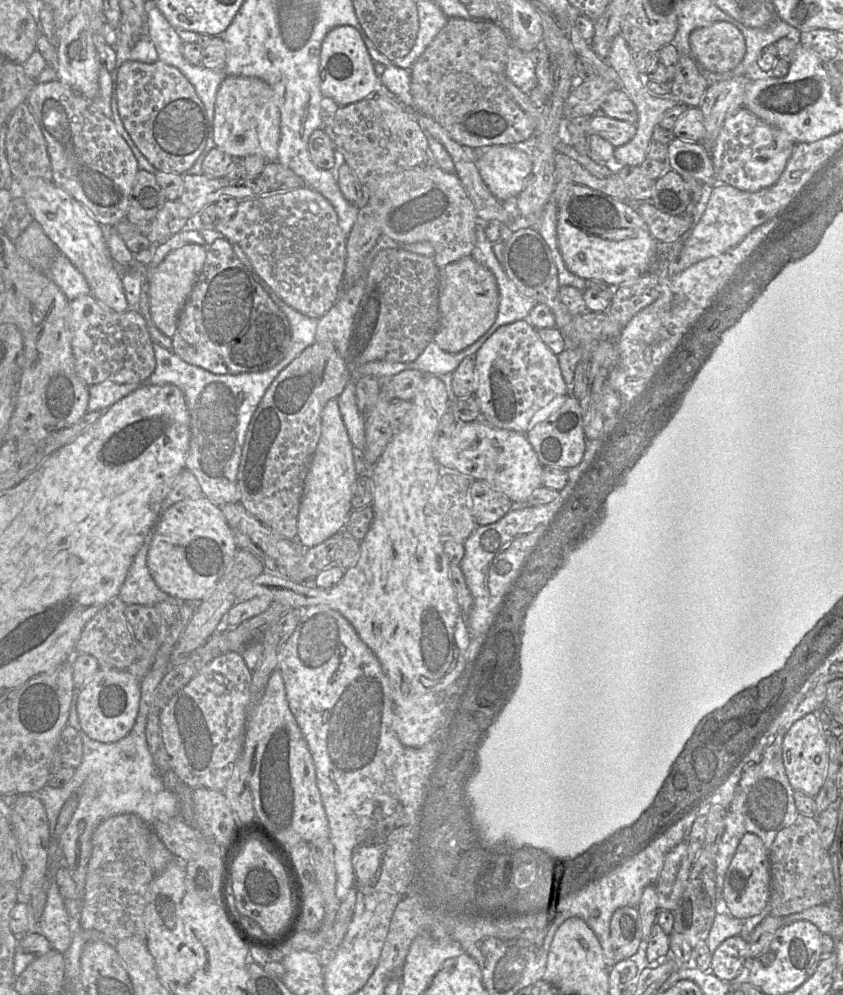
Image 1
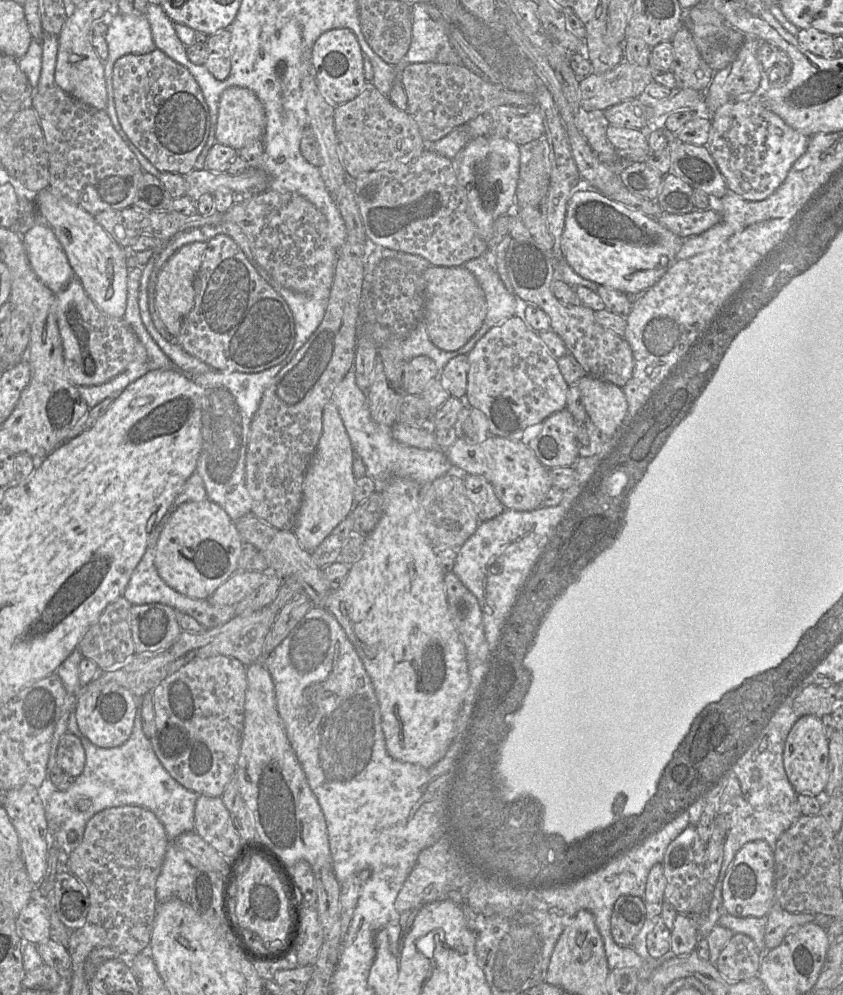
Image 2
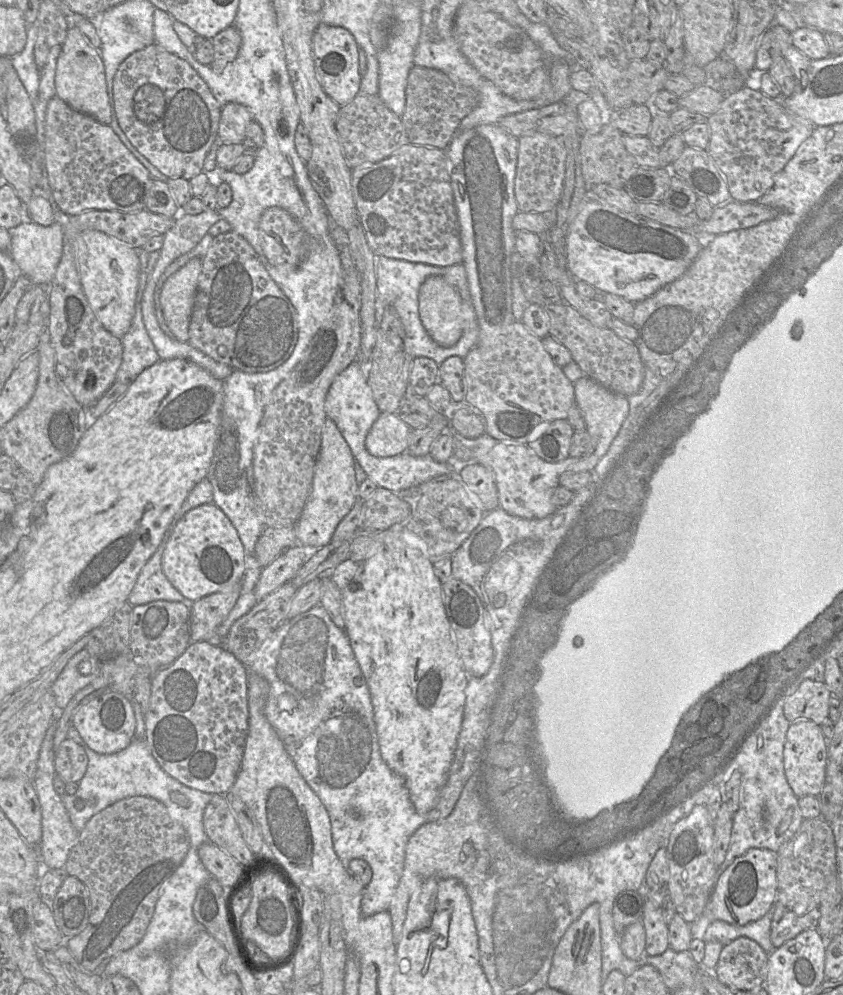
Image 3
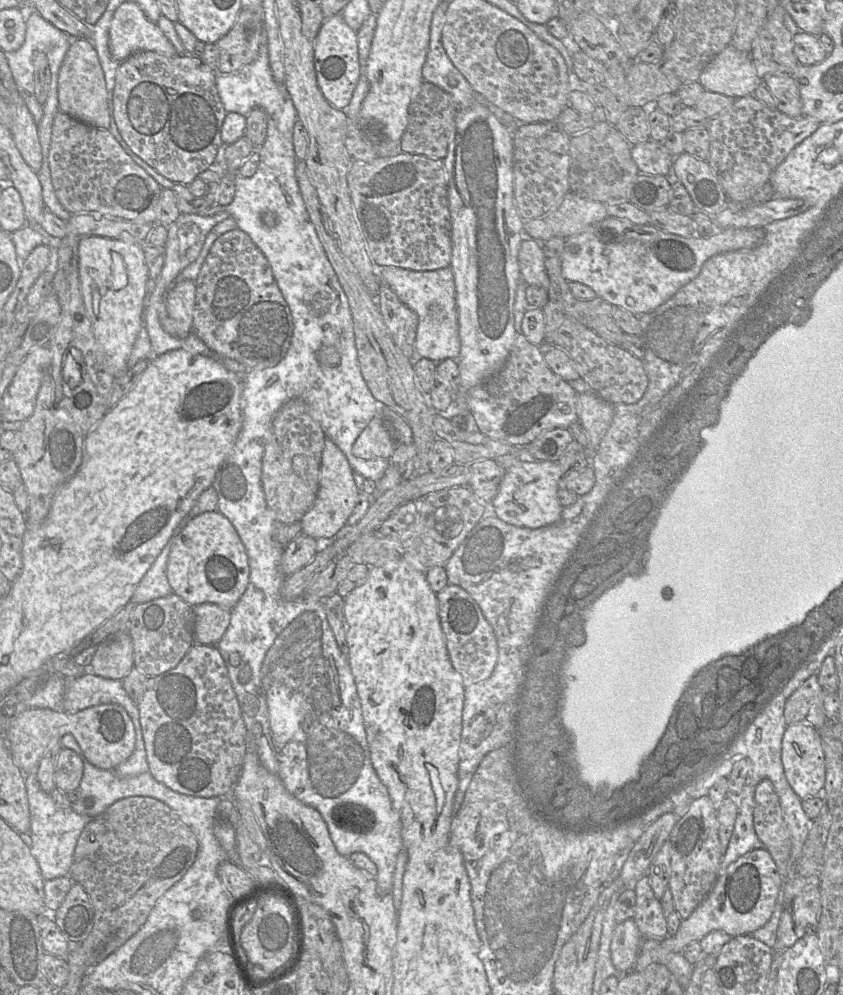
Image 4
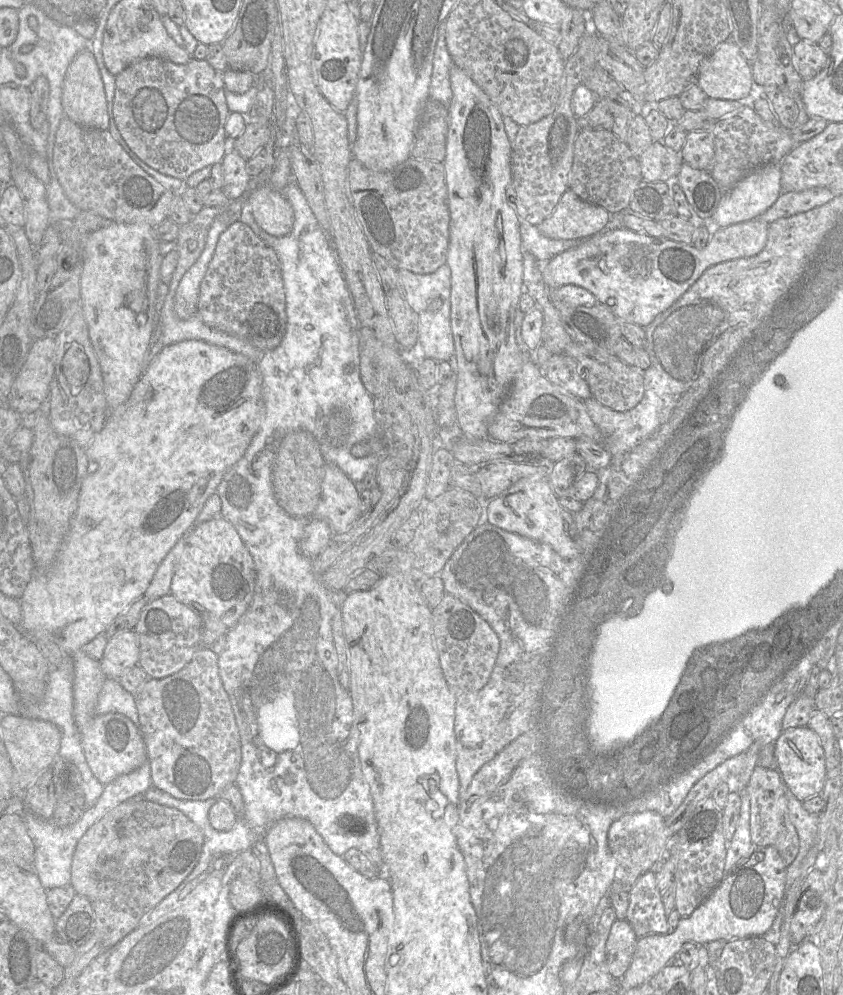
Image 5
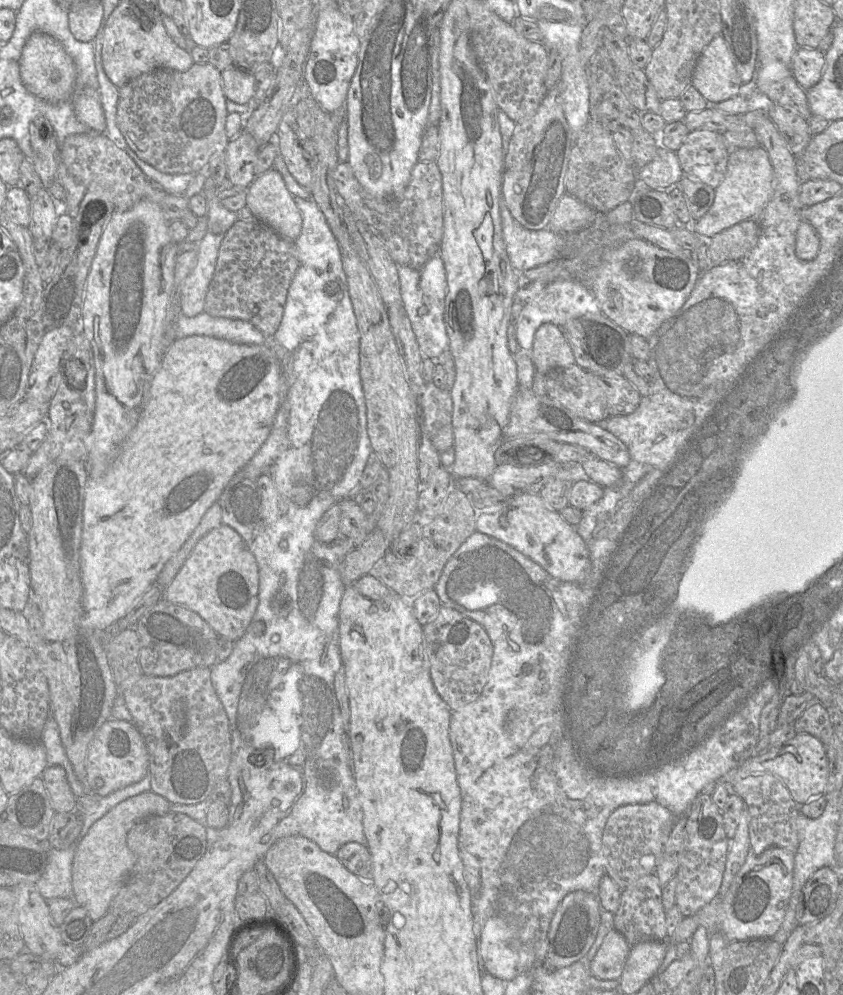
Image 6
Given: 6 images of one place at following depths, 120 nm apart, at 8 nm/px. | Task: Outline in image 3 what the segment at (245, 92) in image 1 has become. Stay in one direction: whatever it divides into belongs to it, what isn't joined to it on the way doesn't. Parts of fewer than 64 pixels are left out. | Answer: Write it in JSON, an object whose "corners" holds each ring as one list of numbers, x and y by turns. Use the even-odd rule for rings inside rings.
{"corners":[[227,103,220,112,218,137,223,144,242,143,246,128,252,120,253,116,245,106]]}

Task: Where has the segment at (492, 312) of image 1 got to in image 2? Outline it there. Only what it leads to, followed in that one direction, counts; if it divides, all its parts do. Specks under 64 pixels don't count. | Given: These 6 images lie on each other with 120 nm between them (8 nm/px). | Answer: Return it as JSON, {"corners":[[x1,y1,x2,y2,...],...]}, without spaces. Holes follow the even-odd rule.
{"corners":[[430,265,422,272,425,303,423,319,432,343,445,351,463,347,482,326,487,303,475,276,463,265,445,267]]}

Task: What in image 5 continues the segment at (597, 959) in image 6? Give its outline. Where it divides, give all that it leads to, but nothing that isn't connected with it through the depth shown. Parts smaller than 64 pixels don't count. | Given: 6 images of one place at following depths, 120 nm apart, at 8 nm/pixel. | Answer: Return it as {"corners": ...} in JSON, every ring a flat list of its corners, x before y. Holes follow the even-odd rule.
{"corners":[[616,919,606,942,606,962,609,973,620,979,628,969,638,937,625,919]]}

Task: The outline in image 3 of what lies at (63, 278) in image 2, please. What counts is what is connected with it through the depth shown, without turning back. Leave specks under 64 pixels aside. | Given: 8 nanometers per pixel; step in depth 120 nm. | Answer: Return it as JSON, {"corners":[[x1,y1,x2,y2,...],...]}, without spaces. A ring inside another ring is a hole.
{"corners":[[23,221,17,227,8,230,11,235,9,255,19,272,25,275,32,285,49,286,63,252,63,228,60,222,42,226,32,221]]}

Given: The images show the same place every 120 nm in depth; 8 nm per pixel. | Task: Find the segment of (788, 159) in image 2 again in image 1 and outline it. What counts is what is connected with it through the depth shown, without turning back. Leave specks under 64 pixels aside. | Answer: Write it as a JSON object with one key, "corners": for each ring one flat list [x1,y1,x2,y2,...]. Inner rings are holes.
{"corners":[[745,107,723,124,709,148,718,182,754,192,774,184,792,154,795,142,787,132,767,124]]}

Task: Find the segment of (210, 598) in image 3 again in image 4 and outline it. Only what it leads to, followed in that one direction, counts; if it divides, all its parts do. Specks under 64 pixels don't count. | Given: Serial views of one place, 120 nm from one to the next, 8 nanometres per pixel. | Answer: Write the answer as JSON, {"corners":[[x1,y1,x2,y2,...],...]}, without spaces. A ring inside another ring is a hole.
{"corners":[[213,603,194,606,195,643,214,645,224,635,231,620,231,609]]}

